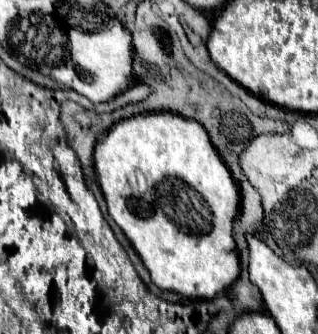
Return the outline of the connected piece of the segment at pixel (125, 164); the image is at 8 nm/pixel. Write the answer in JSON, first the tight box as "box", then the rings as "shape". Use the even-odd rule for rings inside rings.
{"box":[95,111,241,299],"shape":[[[169,111],[123,119],[99,139],[95,147],[95,171],[111,217],[133,243],[159,289],[175,291],[187,299],[213,299],[239,277],[241,267],[233,239],[233,221],[237,219],[241,201],[239,183],[201,123]]]}

